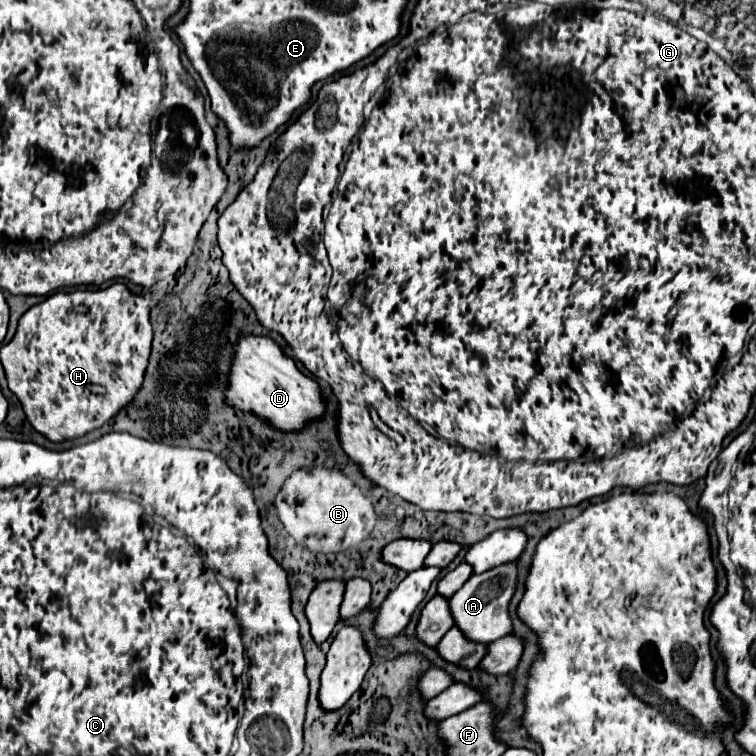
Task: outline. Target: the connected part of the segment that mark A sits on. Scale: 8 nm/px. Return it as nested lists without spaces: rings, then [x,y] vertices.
[[[514,561],[508,565],[500,565],[500,569],[492,569],[488,573],[470,577],[448,601],[454,625],[464,633],[464,637],[468,641],[474,643],[482,643],[482,645],[490,645],[498,639],[502,639],[504,635],[510,633],[512,623],[510,623],[510,615],[508,615],[508,603],[514,595],[514,587],[516,587],[516,565]]]

